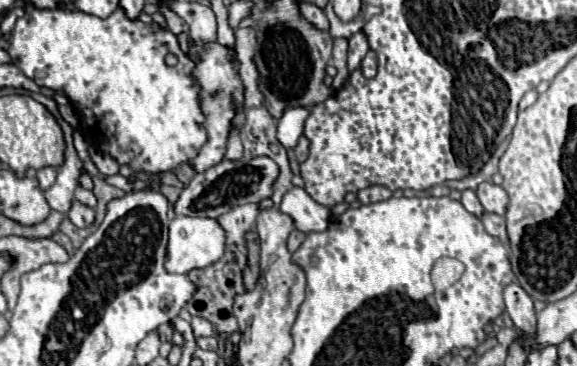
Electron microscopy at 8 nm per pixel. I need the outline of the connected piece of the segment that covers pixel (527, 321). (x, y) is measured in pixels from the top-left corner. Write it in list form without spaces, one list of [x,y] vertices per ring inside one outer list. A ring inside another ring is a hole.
[[[510,283],[504,289],[504,303],[506,303],[506,313],[510,315],[514,325],[524,333],[534,335],[536,311],[532,305],[532,297],[518,283]]]

